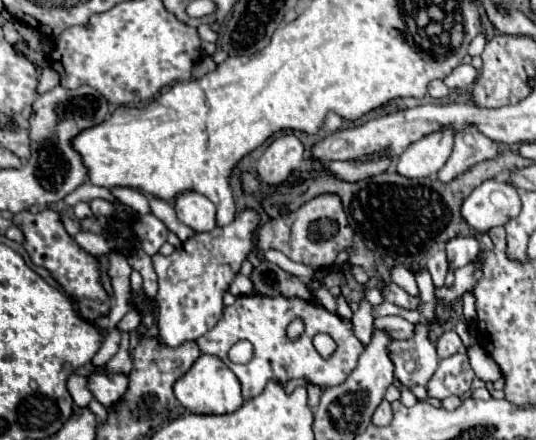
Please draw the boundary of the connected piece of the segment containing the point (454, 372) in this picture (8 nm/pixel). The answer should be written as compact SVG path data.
M459 351L453 357L439 361L439 367L427 385L427 391L431 397L439 397L439 399L445 399L451 395L463 397L471 389L473 377L475 373L469 365L467 353Z

